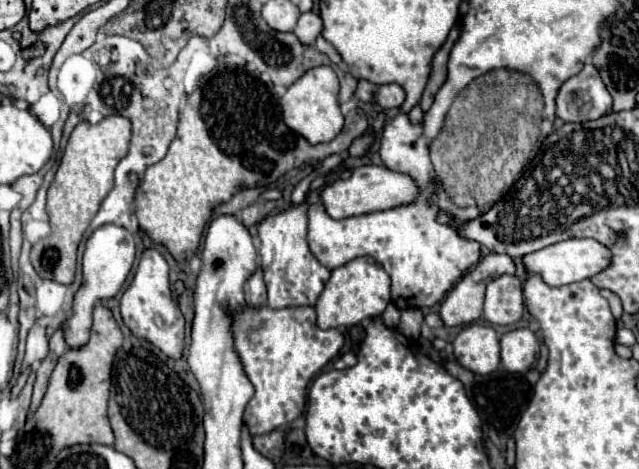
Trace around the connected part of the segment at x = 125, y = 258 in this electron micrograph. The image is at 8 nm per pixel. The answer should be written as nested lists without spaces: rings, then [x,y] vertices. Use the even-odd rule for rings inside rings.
[[[105,224],[89,236],[89,240],[85,244],[85,254],[83,254],[83,286],[75,294],[71,318],[67,318],[63,324],[67,346],[79,348],[87,342],[93,306],[99,300],[113,298],[121,290],[123,282],[127,280],[127,276],[133,268],[133,260],[135,260],[135,240],[133,240],[133,234],[127,232],[125,228],[115,226],[115,224]]]

